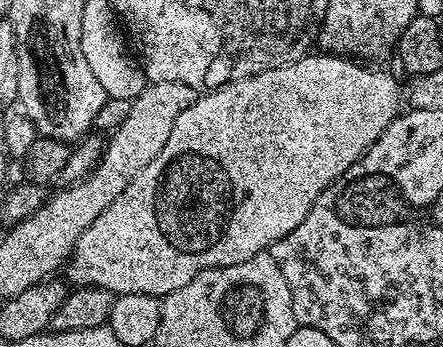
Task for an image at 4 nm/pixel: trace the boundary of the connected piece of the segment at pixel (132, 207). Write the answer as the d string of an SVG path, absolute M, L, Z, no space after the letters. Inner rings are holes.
M310 53L293 63L267 69L263 73L255 73L251 77L243 77L234 83L217 87L214 91L198 94L195 102L183 109L183 113L179 113L179 118L171 129L171 137L167 137L167 145L163 145L159 157L155 157L155 161L151 161L151 165L147 165L147 169L143 169L143 173L139 173L139 177L135 177L131 185L127 185L127 189L123 189L123 193L119 193L119 197L115 197L115 201L111 201L111 205L103 209L99 217L95 217L95 221L91 221L91 225L87 225L87 229L83 229L67 260L68 282L77 287L101 287L113 292L114 296L164 297L175 289L183 289L187 281L207 269L239 265L239 261L247 261L268 252L272 243L287 237L287 233L291 233L291 229L295 229L295 225L299 225L299 221L307 217L319 193L323 193L323 189L327 189L327 185L334 183L347 169L351 169L351 165L355 165L361 154L380 137L383 129L391 125L391 121L399 114L397 106L400 103L403 103L403 91L399 83L397 87L395 76L380 71L377 65L366 65L352 57L328 53Z

